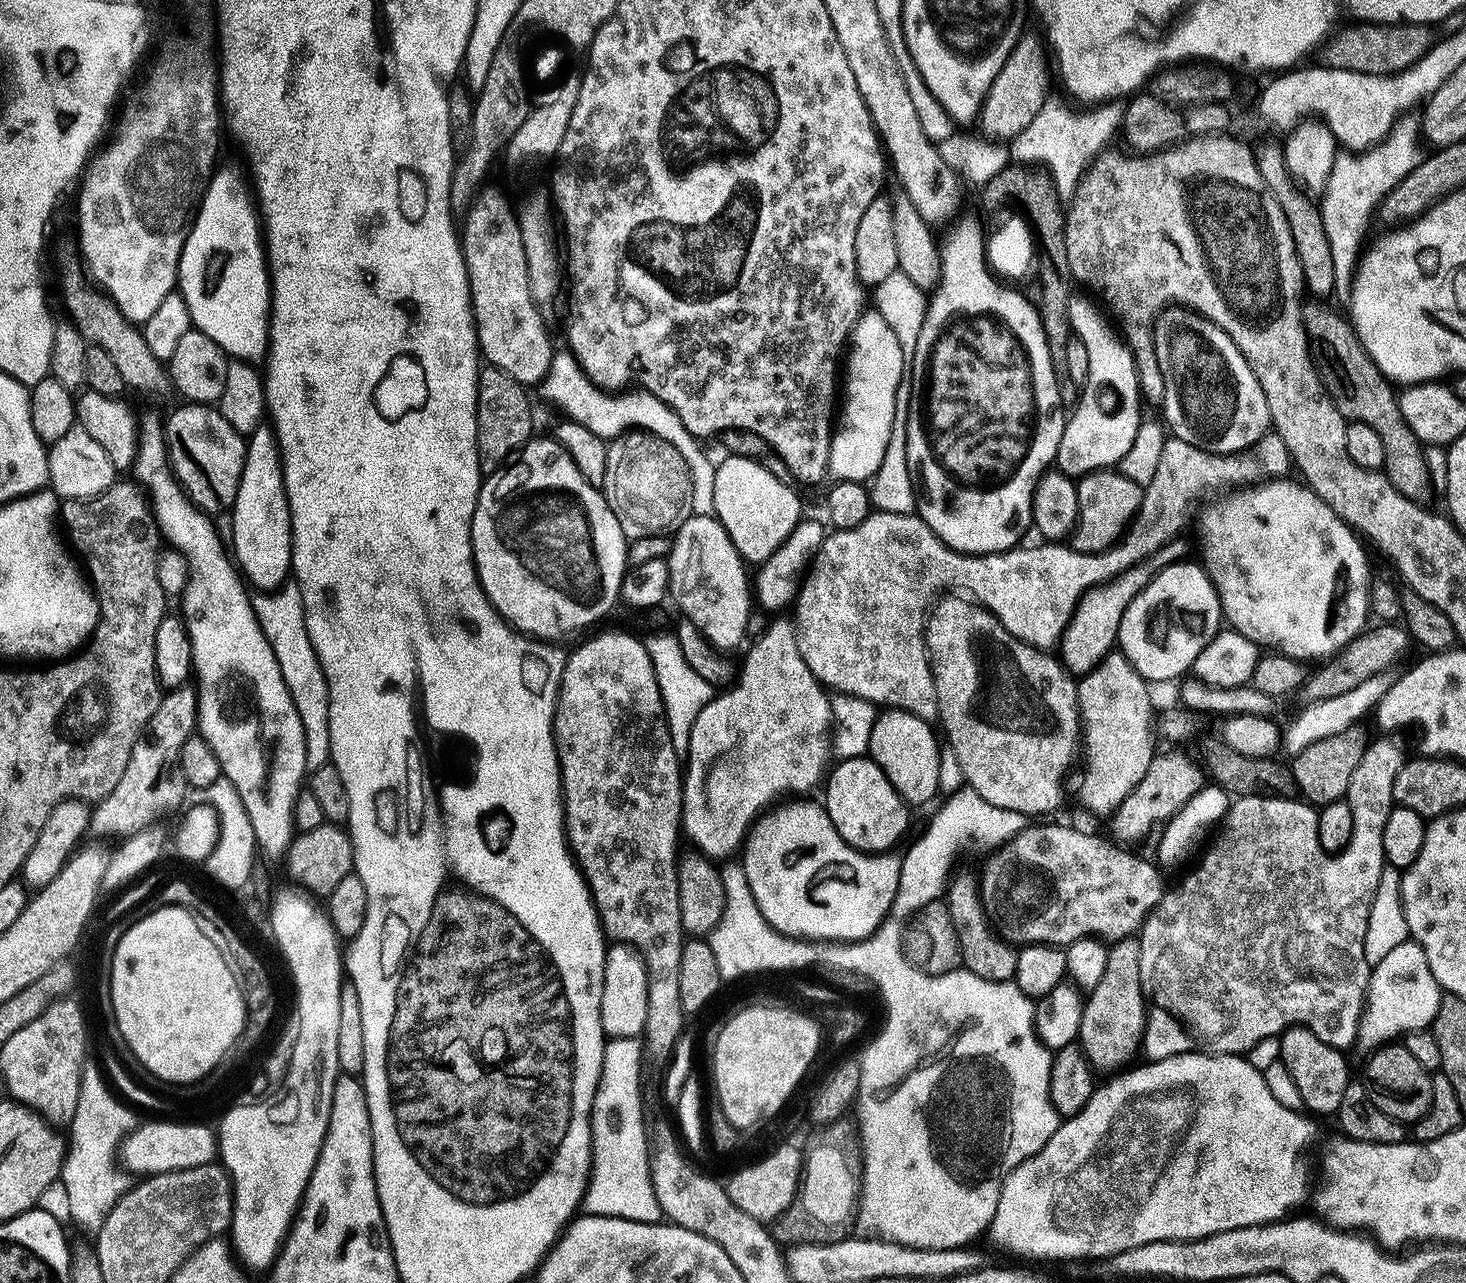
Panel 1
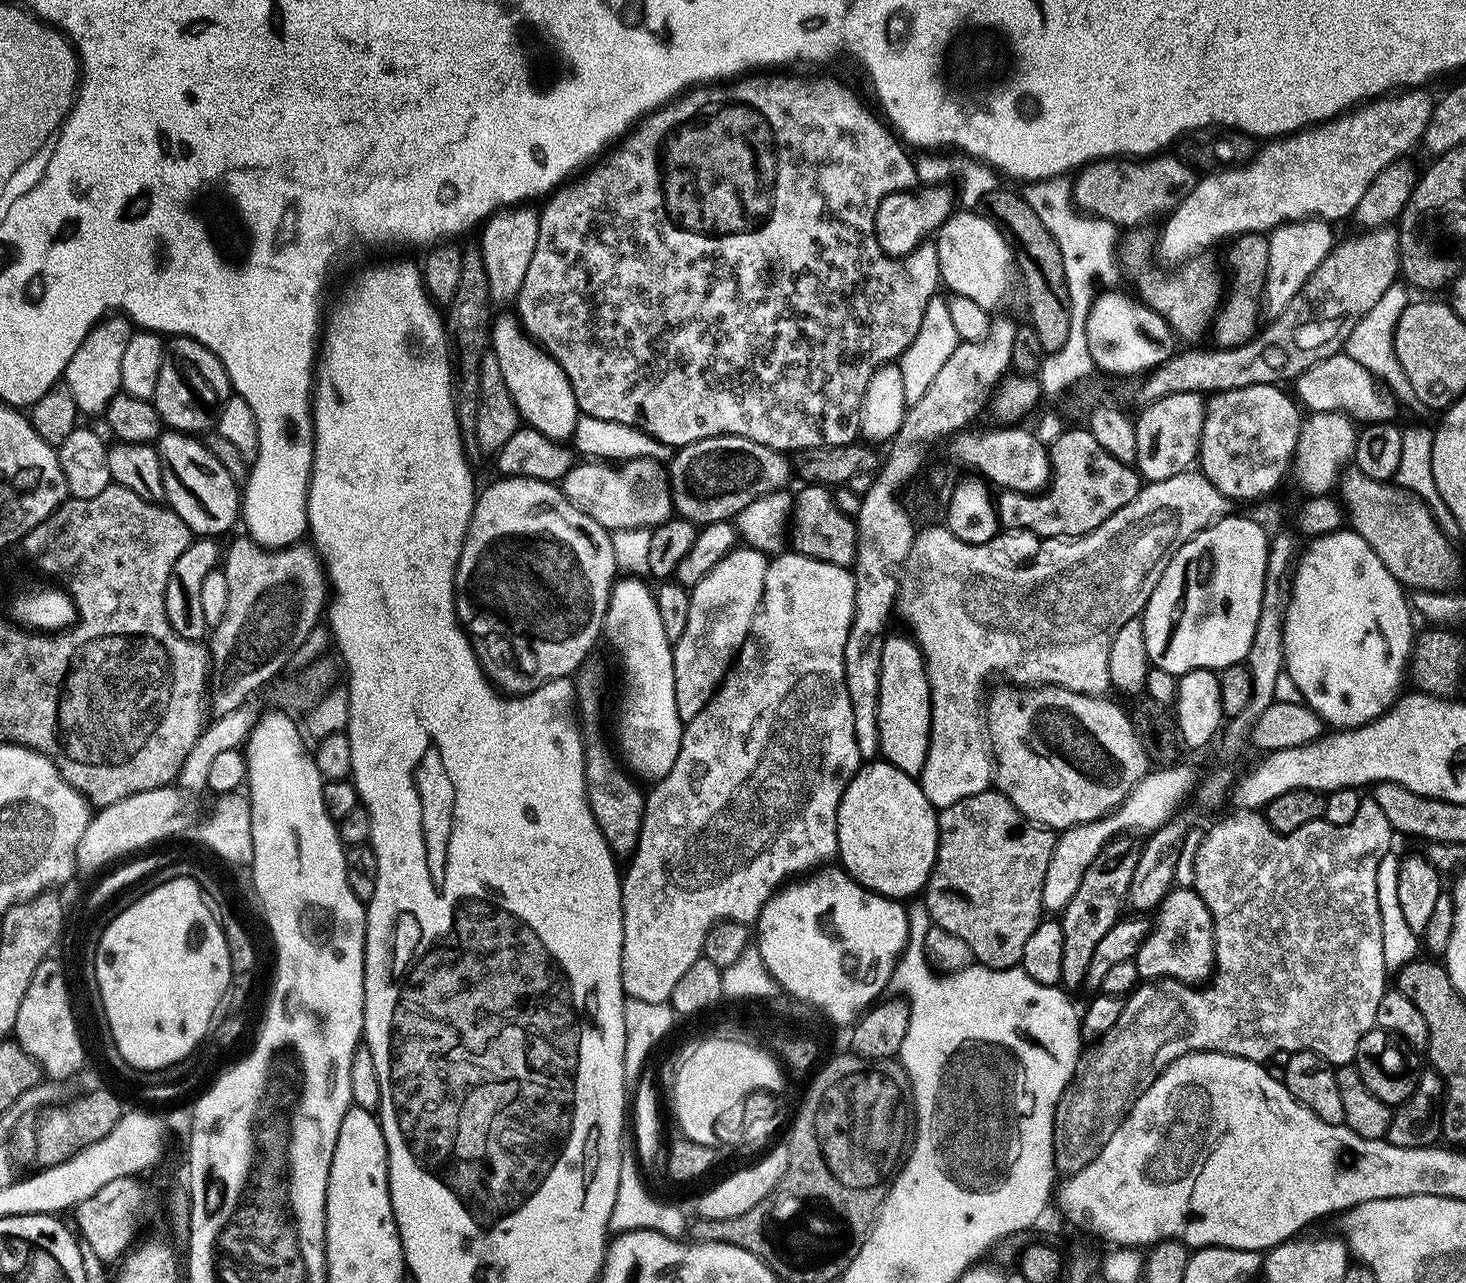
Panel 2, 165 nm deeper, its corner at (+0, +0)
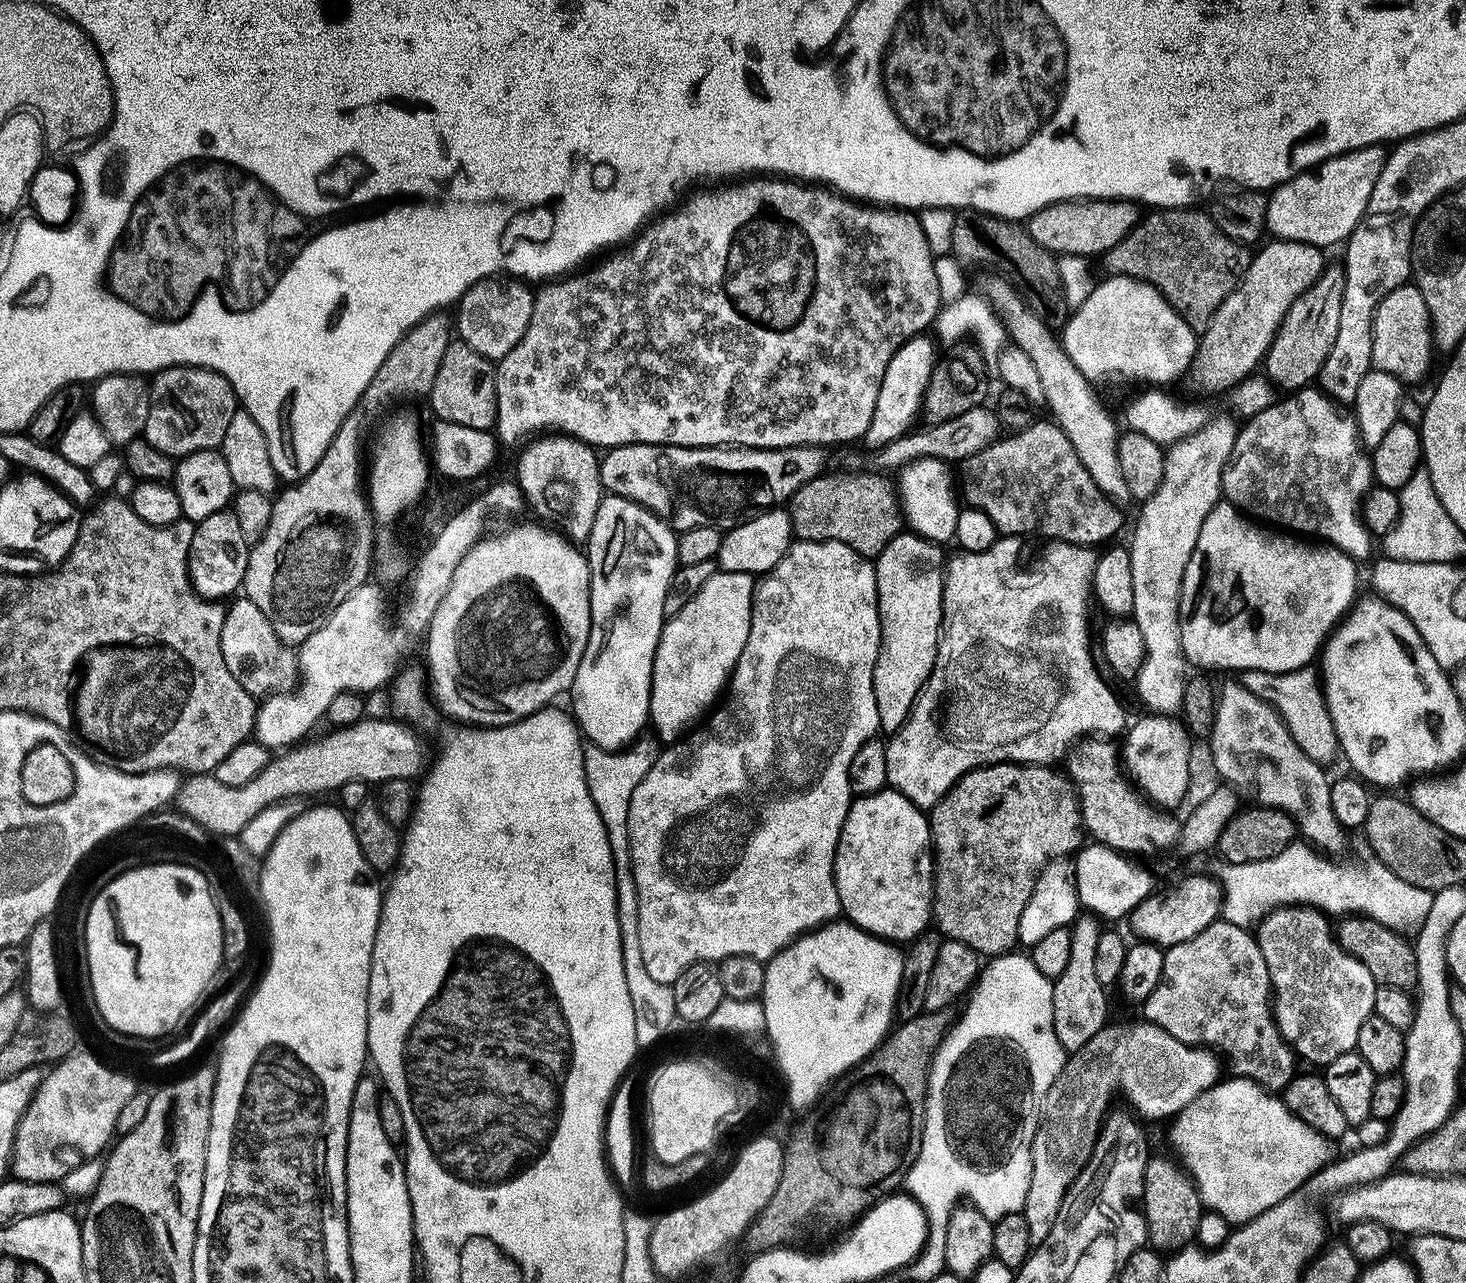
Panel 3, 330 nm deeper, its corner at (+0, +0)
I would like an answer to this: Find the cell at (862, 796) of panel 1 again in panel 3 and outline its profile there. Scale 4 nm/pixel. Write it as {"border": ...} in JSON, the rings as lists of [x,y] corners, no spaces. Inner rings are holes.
{"border":[[[895,790],[853,799],[836,851],[836,885],[843,915],[879,940],[908,946],[929,931],[934,924],[936,858],[925,809]]]}

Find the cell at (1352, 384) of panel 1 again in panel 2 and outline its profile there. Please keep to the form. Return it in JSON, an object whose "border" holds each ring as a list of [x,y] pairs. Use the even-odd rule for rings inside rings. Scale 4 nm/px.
{"border":[[[1252,233],[1248,236],[1239,237],[1233,244],[1235,244],[1229,254],[1228,260],[1232,270],[1232,282],[1229,281],[1228,291],[1221,307],[1217,313],[1214,321],[1214,332],[1216,328],[1217,347],[1225,351],[1232,351],[1234,348],[1241,348],[1244,345],[1253,343],[1260,334],[1262,323],[1260,324],[1261,316],[1264,310],[1264,292],[1265,286],[1268,284],[1269,266],[1270,266],[1270,246],[1269,239],[1261,233]]]}

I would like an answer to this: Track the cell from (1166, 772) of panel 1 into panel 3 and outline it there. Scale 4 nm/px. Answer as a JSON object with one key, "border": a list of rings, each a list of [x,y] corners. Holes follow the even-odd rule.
{"border":[[[1091,914],[1081,915],[1071,929],[1074,943],[1070,953],[1070,966],[1066,966],[1062,978],[1055,980],[1052,986],[1054,990],[1054,1030],[1058,1034],[1058,1042],[1062,1042],[1065,1052],[1069,1054],[1090,1046],[1090,1042],[1094,1042],[1094,1038],[1098,1038],[1100,1031],[1109,1027],[1110,1024],[1110,1020],[1108,1020],[1109,993],[1102,986],[1102,982],[1098,982],[1096,965],[1098,942],[1105,929],[1102,927],[1101,921]]]}

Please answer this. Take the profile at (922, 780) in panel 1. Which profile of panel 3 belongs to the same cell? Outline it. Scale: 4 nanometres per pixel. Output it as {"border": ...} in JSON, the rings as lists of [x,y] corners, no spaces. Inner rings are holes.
{"border":[[[901,534],[894,538],[894,542],[890,542],[890,546],[886,546],[886,550],[882,550],[882,554],[874,561],[876,565],[876,581],[878,582],[878,602],[880,603],[880,621],[882,622],[882,646],[878,654],[878,662],[874,670],[874,694],[878,698],[878,714],[880,715],[880,727],[886,733],[900,732],[904,728],[904,723],[913,719],[914,713],[917,711],[916,703],[921,703],[922,697],[925,695],[928,687],[928,680],[932,676],[932,671],[936,665],[938,658],[938,650],[940,649],[940,633],[944,631],[944,573],[946,568],[945,549],[934,541],[928,541],[927,538],[917,536],[915,534]]]}

